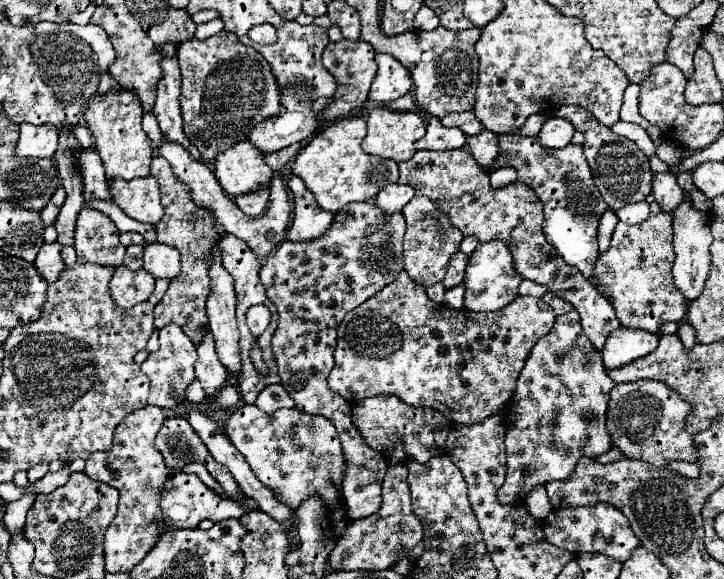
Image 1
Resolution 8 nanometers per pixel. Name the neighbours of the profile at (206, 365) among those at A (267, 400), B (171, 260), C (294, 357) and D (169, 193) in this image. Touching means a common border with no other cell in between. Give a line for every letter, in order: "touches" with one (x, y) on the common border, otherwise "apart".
A: apart
B: apart
C: apart
D: touches (201, 335)

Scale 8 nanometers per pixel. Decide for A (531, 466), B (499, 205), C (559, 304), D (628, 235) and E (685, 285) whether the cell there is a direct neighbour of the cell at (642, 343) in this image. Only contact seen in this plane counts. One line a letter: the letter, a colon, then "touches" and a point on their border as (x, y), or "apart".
A: touches (602, 360)
B: touches (607, 336)
C: apart
D: touches (640, 328)
E: apart

